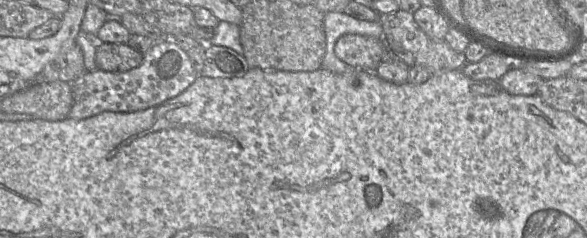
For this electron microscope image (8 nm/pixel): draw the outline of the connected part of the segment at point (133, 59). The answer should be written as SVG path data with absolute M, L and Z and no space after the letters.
M97 43L95 53L96 69L106 72L126 72L138 67L143 54L131 48L127 43Z

